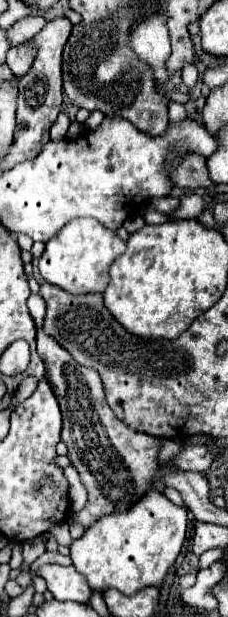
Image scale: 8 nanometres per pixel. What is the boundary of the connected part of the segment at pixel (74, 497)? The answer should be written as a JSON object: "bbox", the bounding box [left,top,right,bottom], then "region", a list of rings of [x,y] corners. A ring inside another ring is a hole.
{"bbox":[64,466,86,512],"region":[[[73,466],[64,468],[65,477],[69,483],[68,496],[72,510],[80,512],[86,504],[86,490],[80,481],[80,477]]]}

